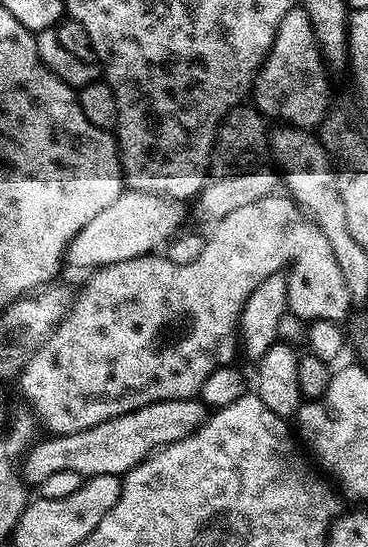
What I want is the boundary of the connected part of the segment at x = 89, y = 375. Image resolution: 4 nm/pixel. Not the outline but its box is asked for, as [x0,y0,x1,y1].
[16,194,352,436]

